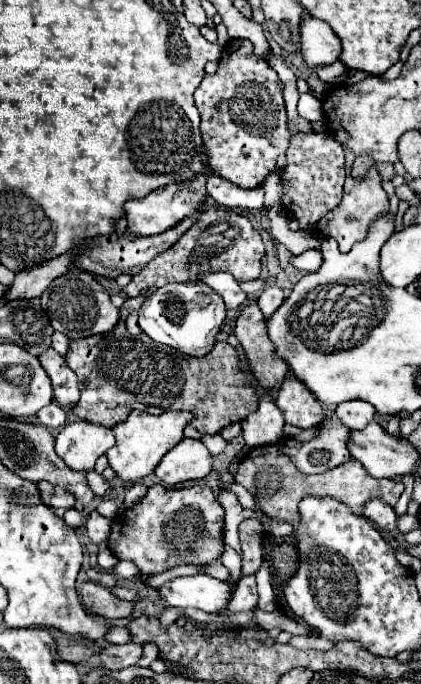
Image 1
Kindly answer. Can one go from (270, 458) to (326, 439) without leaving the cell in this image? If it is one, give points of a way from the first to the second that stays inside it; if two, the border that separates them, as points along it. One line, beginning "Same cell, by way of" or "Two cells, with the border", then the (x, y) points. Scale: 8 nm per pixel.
Two cells, with the border (278, 445), (279, 452), (288, 456), (299, 472), (308, 475), (322, 474), (352, 459)

